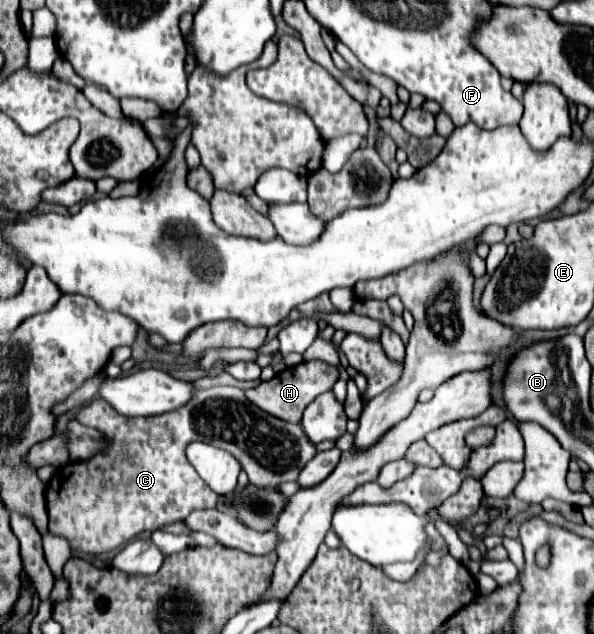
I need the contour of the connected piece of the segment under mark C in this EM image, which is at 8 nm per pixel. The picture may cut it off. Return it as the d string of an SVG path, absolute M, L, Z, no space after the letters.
M212 387L198 391L190 403L176 411L168 411L156 417L122 417L106 401L94 399L78 413L82 425L96 427L110 439L110 447L92 459L64 465L48 483L46 489L46 507L50 517L50 533L64 537L72 551L102 555L110 553L116 547L126 545L142 531L156 531L172 521L184 521L192 509L210 509L216 507L218 495L202 481L196 469L186 459L186 445L190 441L204 443L222 443L222 449L232 453L240 463L250 465L250 483L258 487L278 487L286 481L296 481L298 473L304 469L306 461L316 455L316 447L310 445L300 423L280 421L262 413L256 405L250 405L242 389L236 387Z

